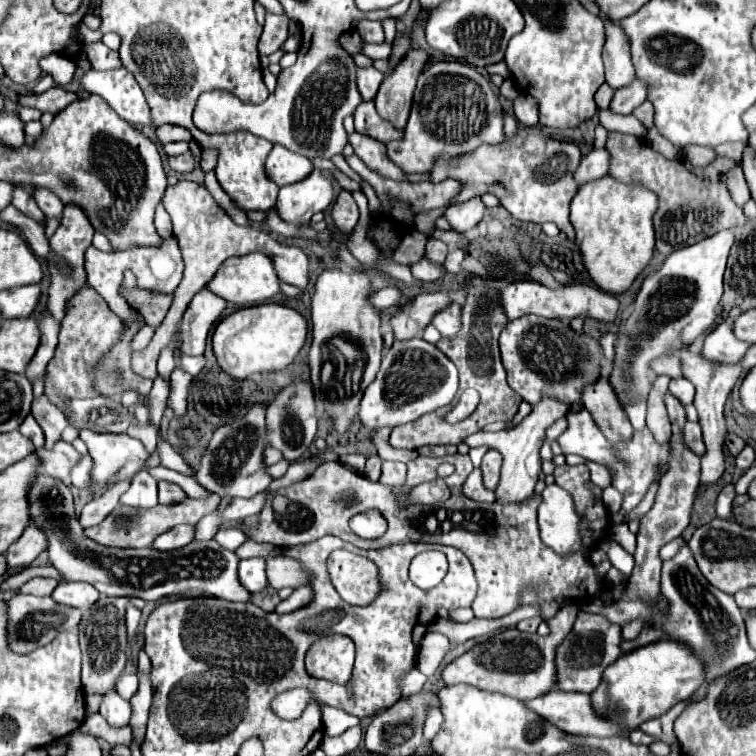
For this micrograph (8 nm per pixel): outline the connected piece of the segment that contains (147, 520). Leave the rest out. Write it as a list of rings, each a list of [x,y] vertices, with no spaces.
[[[211,494],[209,498],[201,498],[201,500],[193,500],[187,498],[183,504],[175,504],[171,508],[151,508],[151,512],[135,512],[135,508],[123,508],[117,506],[113,510],[113,514],[109,514],[101,524],[87,528],[85,536],[101,546],[111,546],[111,548],[147,548],[153,544],[153,540],[157,536],[161,536],[163,532],[179,526],[179,524],[197,524],[205,514],[211,512],[211,508],[215,508],[221,502],[219,496]]]

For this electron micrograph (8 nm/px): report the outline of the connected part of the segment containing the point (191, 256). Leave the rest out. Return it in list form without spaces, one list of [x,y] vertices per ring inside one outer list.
[[[181,180],[175,186],[169,186],[165,190],[163,196],[163,206],[171,216],[173,222],[173,236],[179,240],[179,248],[185,260],[185,276],[181,280],[181,286],[173,292],[173,304],[163,320],[163,324],[157,328],[151,344],[133,354],[131,360],[131,370],[137,372],[137,376],[143,378],[155,378],[157,376],[157,356],[161,352],[161,348],[169,346],[171,336],[177,330],[179,320],[183,318],[183,312],[187,310],[191,298],[195,296],[195,292],[199,292],[201,288],[205,288],[211,278],[217,274],[219,266],[233,256],[245,256],[249,252],[263,252],[267,256],[273,258],[275,270],[279,272],[279,280],[297,288],[307,288],[309,284],[309,258],[303,254],[303,250],[295,248],[295,246],[285,246],[279,244],[277,240],[273,240],[267,232],[263,230],[255,230],[249,226],[237,226],[219,206],[217,202],[211,198],[211,194],[207,192],[207,188],[203,184],[195,184],[189,180]]]

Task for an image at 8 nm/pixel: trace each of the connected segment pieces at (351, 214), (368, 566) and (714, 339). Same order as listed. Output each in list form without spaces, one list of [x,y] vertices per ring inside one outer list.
[[[351,192],[349,194],[339,194],[339,198],[333,206],[333,220],[345,234],[353,232],[353,228],[359,220],[359,210],[357,210],[357,204],[355,204]]]
[[[335,550],[327,560],[327,572],[339,596],[353,606],[371,604],[367,600],[379,596],[379,568],[369,558]]]
[[[727,320],[707,334],[701,354],[707,356],[707,360],[737,364],[743,360],[749,346],[749,342],[743,342],[733,334],[733,322]]]

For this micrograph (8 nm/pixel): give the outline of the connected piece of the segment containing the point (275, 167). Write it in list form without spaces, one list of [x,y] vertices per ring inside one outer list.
[[[275,144],[271,154],[267,156],[267,174],[271,180],[277,180],[279,186],[287,186],[303,180],[303,176],[311,174],[311,160],[303,154],[291,152],[281,144]]]

